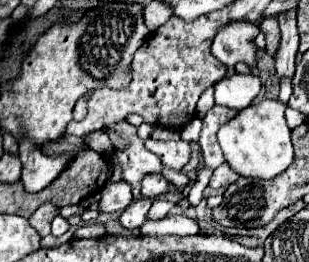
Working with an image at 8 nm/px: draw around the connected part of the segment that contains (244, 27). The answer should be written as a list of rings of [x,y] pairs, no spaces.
[[[229,22],[215,34],[211,52],[227,66],[227,74],[222,79],[234,74],[237,62],[245,62],[249,66],[255,64],[253,40],[257,34],[259,28],[253,22]]]

